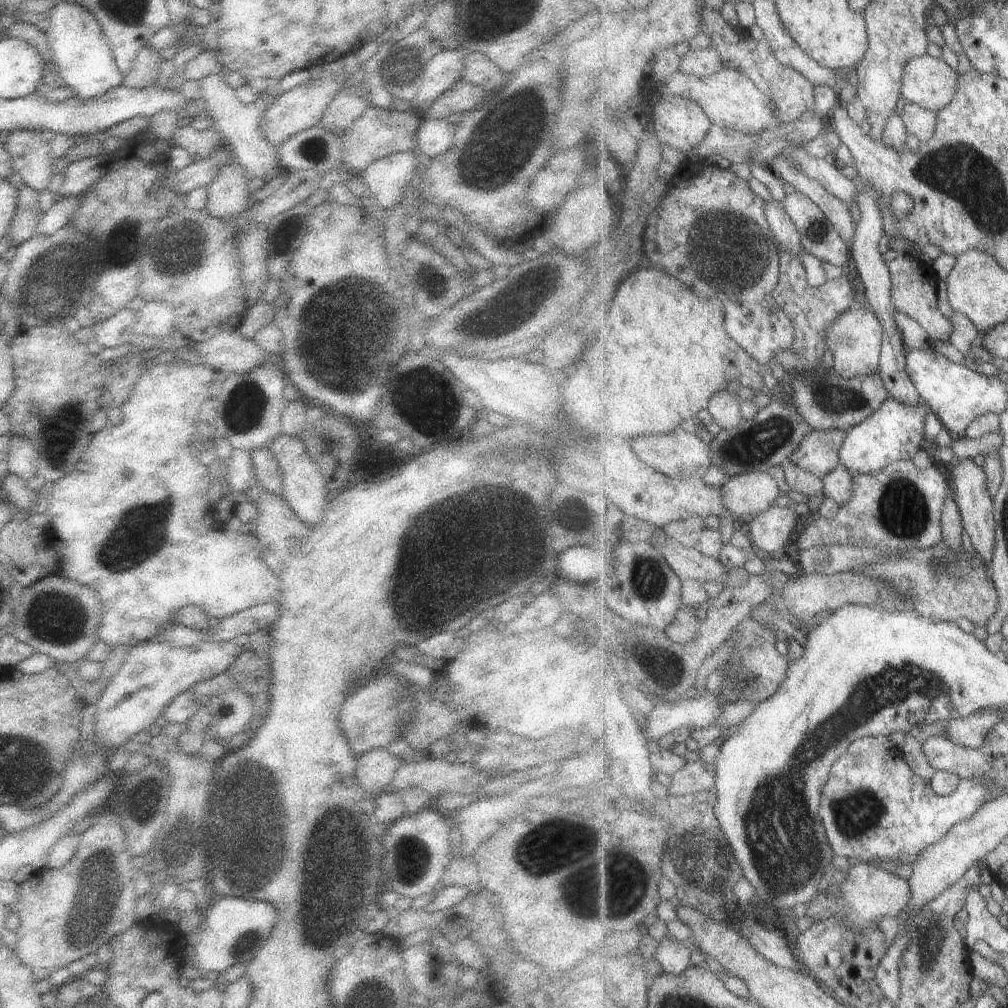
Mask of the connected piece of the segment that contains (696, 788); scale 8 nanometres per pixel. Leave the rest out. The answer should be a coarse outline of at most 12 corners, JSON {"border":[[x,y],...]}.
{"border":[[703,760],[680,763],[671,796],[715,791],[717,768]]}

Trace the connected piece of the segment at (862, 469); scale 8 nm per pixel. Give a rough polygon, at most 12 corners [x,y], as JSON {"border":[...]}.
{"border":[[891,398],[849,429],[841,465],[856,476],[911,460],[927,409]]}

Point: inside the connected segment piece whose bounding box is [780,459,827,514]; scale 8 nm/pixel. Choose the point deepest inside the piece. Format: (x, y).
(798, 480)

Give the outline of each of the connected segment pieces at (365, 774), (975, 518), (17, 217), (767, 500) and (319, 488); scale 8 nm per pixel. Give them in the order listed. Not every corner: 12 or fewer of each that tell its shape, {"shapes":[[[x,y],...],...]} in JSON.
{"shapes":[[[386,748],[356,759],[355,780],[371,799],[402,759]],[[973,458],[949,470],[962,524],[990,566],[994,499]],[[29,186],[18,190],[8,234],[18,247],[35,234],[44,198]],[[763,471],[721,487],[723,504],[745,521],[771,510],[781,485]],[[298,436],[268,446],[282,472],[280,495],[311,528],[331,494]]]}

